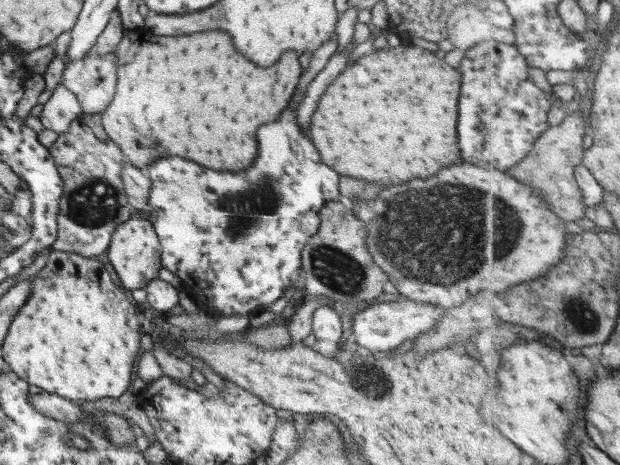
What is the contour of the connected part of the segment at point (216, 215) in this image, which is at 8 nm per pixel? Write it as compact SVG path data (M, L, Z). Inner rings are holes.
M294 104L292 112L288 108L276 122L258 128L258 156L246 172L214 172L176 156L154 160L145 169L150 179L148 205L151 207L146 217L160 243L161 267L180 278L181 286L208 316L264 311L284 294L285 288L300 288L303 282L300 252L318 228L318 211L328 201L341 200L339 175L320 160L310 136L300 132L296 107Z

